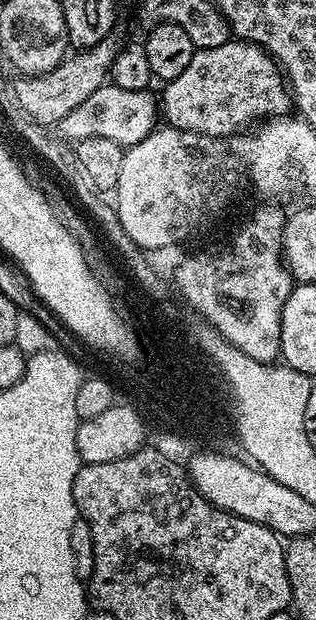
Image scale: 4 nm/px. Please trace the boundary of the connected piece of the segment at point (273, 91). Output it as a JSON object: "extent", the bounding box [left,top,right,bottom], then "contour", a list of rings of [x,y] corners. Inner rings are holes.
{"extent":[163,40,294,139],"contour":[[[230,40],[218,48],[197,50],[190,65],[182,71],[182,76],[174,76],[174,80],[163,89],[163,121],[165,118],[168,121],[165,123],[171,129],[192,130],[195,134],[208,134],[212,138],[227,139],[241,128],[251,127],[269,118],[283,118],[294,106],[284,71],[261,46],[243,40]]]}

